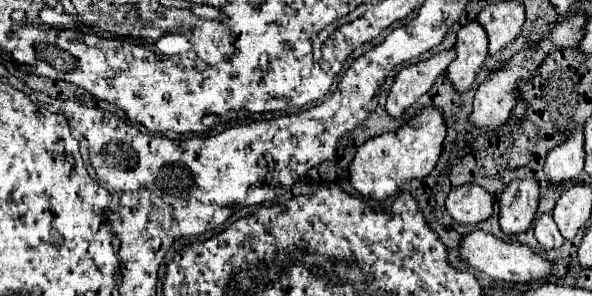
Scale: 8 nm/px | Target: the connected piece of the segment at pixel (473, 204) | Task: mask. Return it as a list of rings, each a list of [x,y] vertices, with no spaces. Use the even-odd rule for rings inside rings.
[[[462,184],[446,196],[446,210],[458,224],[478,224],[492,214],[492,196],[478,184]]]

